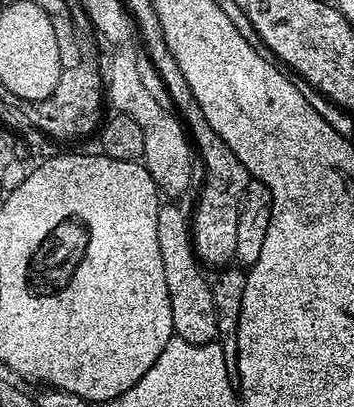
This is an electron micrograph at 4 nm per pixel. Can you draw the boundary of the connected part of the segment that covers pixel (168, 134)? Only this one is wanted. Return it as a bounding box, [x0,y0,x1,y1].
[106,62,194,198]

